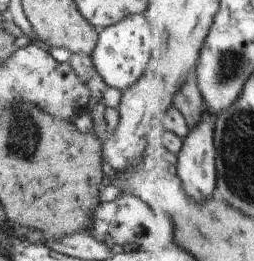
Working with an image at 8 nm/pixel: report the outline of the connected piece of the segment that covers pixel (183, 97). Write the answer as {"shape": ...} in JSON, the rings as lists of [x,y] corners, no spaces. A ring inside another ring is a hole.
{"shape":[[[197,70],[191,74],[189,82],[185,82],[184,87],[177,92],[173,105],[184,114],[191,131],[197,126],[197,122],[201,122],[201,116],[203,116],[206,105],[201,88],[199,88]]]}

